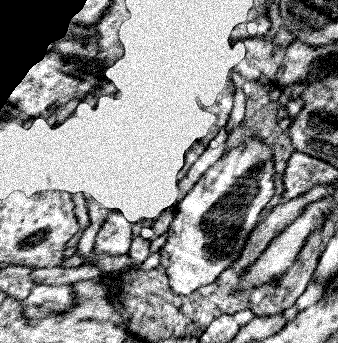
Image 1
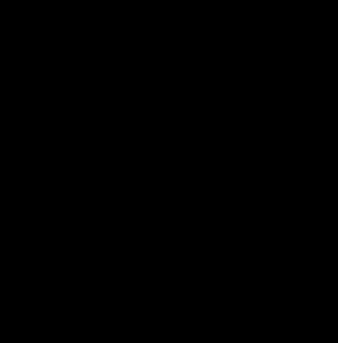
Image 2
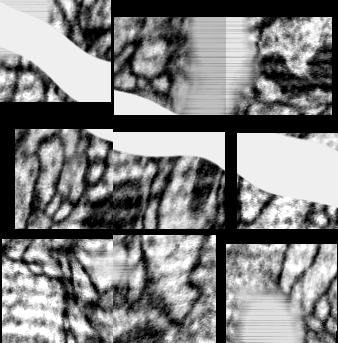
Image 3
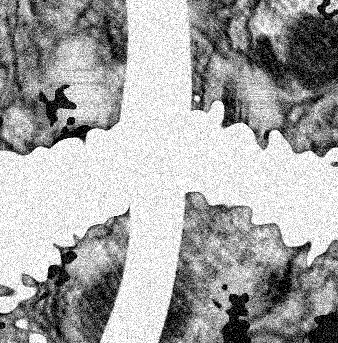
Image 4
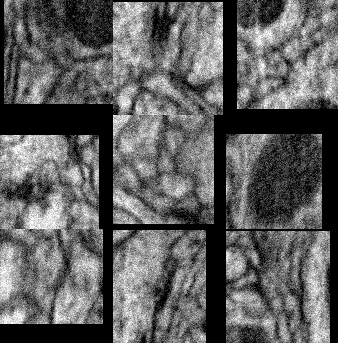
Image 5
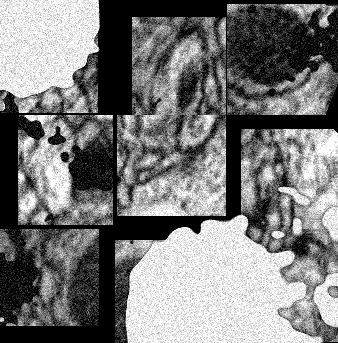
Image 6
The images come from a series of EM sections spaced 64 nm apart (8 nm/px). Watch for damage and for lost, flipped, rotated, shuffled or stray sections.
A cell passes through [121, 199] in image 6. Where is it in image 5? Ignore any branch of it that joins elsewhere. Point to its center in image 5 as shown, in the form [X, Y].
[291, 53]

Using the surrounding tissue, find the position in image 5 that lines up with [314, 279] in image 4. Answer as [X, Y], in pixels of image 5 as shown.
[172, 341]

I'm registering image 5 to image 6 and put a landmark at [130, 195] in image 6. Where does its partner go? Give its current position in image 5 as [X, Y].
[305, 59]

